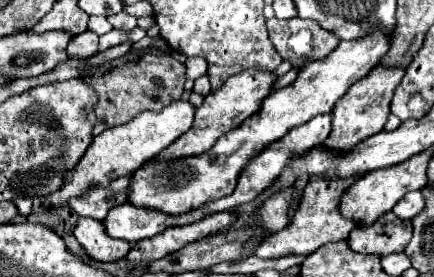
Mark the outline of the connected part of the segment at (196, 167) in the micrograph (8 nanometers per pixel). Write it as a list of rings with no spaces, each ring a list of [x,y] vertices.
[[[376,29],[374,33],[362,39],[354,39],[348,43],[340,41],[338,49],[328,53],[328,57],[304,65],[294,83],[270,93],[256,115],[248,117],[240,127],[222,135],[210,151],[200,153],[196,157],[180,157],[178,161],[152,159],[144,163],[132,175],[128,203],[142,209],[156,209],[166,215],[180,215],[198,209],[208,201],[216,201],[220,197],[230,195],[238,183],[242,169],[252,157],[262,153],[274,141],[282,139],[290,129],[308,123],[316,115],[330,113],[334,103],[348,91],[348,87],[378,65],[380,57],[390,47],[390,37],[392,35]]]

